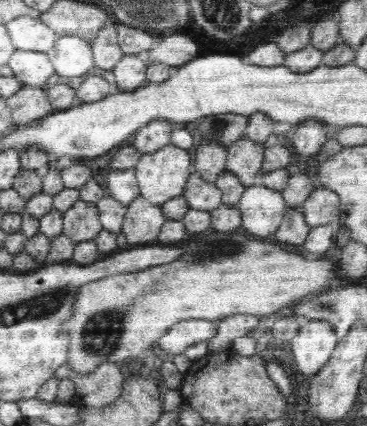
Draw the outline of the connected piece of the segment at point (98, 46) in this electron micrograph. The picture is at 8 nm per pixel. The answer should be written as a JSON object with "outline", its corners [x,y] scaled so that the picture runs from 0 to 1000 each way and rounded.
{"outline":[[[308,54],[286,59],[264,89],[253,92],[251,131],[256,134],[259,157],[286,167],[302,167],[319,146],[335,136],[338,124],[324,106],[322,75]]]}

